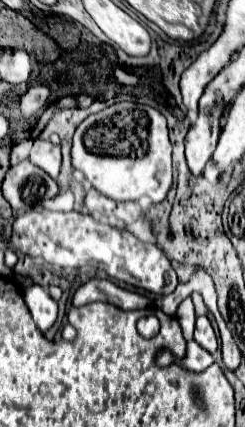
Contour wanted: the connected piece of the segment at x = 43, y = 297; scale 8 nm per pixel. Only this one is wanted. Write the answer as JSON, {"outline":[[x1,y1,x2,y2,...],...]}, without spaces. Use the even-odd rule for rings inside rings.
{"outline":[[29,285,23,289,23,301,41,331,47,331,57,319,57,303,41,285]]}

